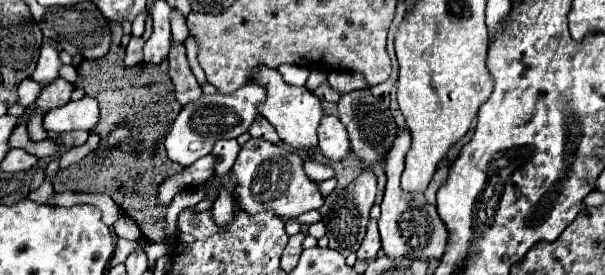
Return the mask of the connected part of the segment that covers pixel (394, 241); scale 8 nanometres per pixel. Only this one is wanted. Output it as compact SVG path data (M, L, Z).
M403 129L399 137L395 139L391 151L387 153L385 159L385 173L387 173L387 187L385 187L385 197L381 203L381 217L379 217L379 233L381 233L381 251L389 259L399 259L399 257L413 257L413 259L441 259L447 249L447 227L441 221L435 205L425 203L423 193L403 193L399 187L399 179L403 173L403 161L409 151L411 137L409 131Z

